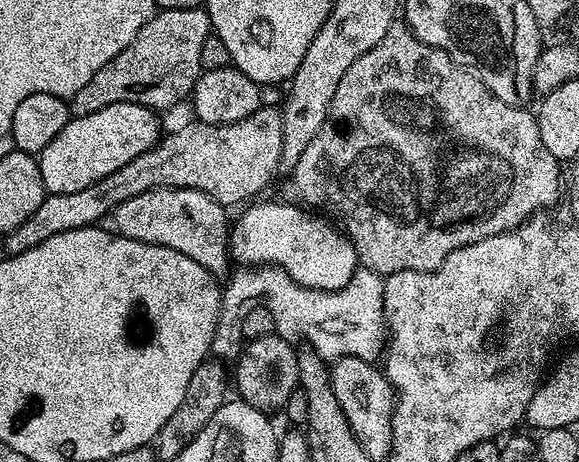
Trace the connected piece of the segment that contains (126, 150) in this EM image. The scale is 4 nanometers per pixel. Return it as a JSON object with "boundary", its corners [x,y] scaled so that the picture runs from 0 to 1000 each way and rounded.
{"boundary":[[[188,223],[161,249],[124,253],[116,271],[64,335],[74,405],[81,418],[140,413],[181,379],[195,379],[202,361],[216,361],[223,344],[237,344],[278,303],[269,238],[237,223]]]}

